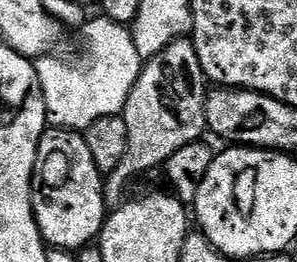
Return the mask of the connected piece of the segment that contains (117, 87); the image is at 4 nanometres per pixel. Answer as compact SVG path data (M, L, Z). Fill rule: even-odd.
M97 19L90 20L84 27L88 35L100 34L93 37L85 63L59 59L56 53L41 55L35 60L36 76L46 105L46 117L53 128L82 133L94 125L98 117L121 114L138 81L142 60L135 49L131 30L123 23Z

